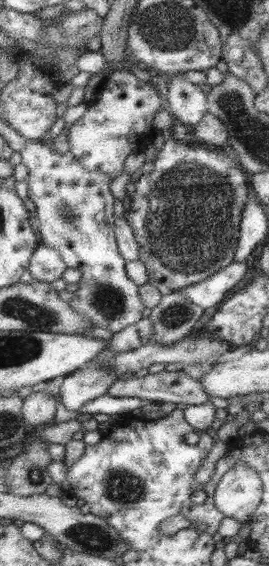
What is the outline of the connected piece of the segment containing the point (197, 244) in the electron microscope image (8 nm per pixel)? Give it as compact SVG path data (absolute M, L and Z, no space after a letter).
M173 137L164 140L152 164L153 169L135 181L135 190L126 198L124 218L135 236L138 260L145 266L148 283L164 285L173 291L205 280L232 262L239 218L247 200L247 178L234 156L227 156L221 150L213 152L201 143L189 146L187 141L182 143Z

